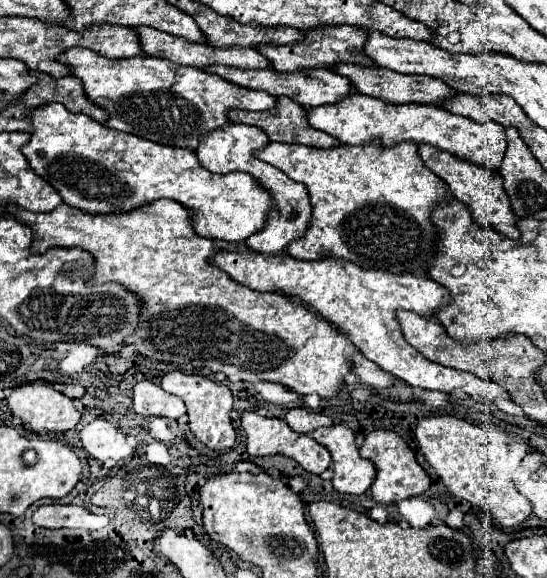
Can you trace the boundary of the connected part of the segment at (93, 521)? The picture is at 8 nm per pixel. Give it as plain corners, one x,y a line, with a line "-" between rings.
42,505
34,511
32,523
46,529
86,529
96,531
108,525
108,517
100,517
90,513
84,507
76,505

